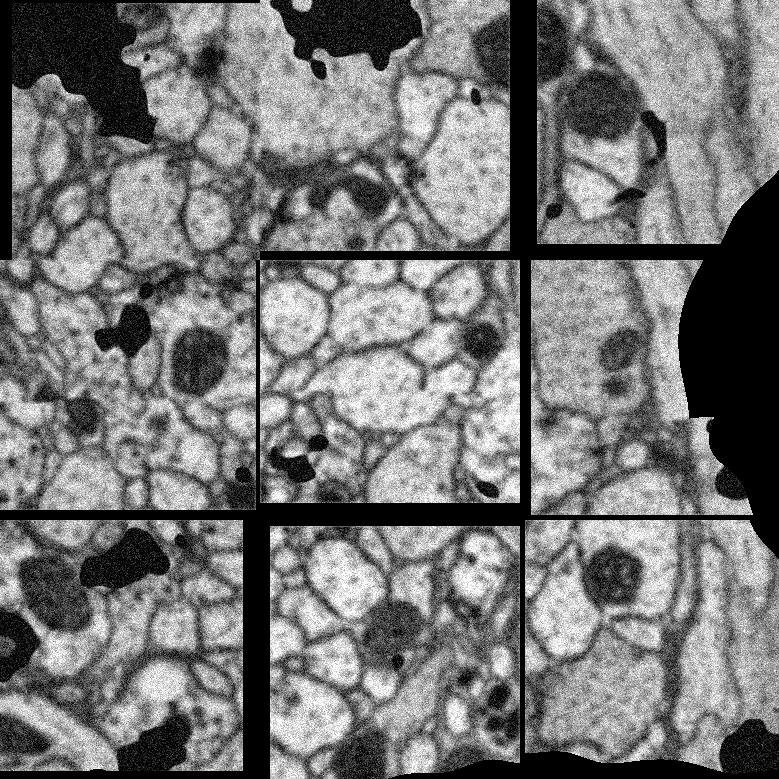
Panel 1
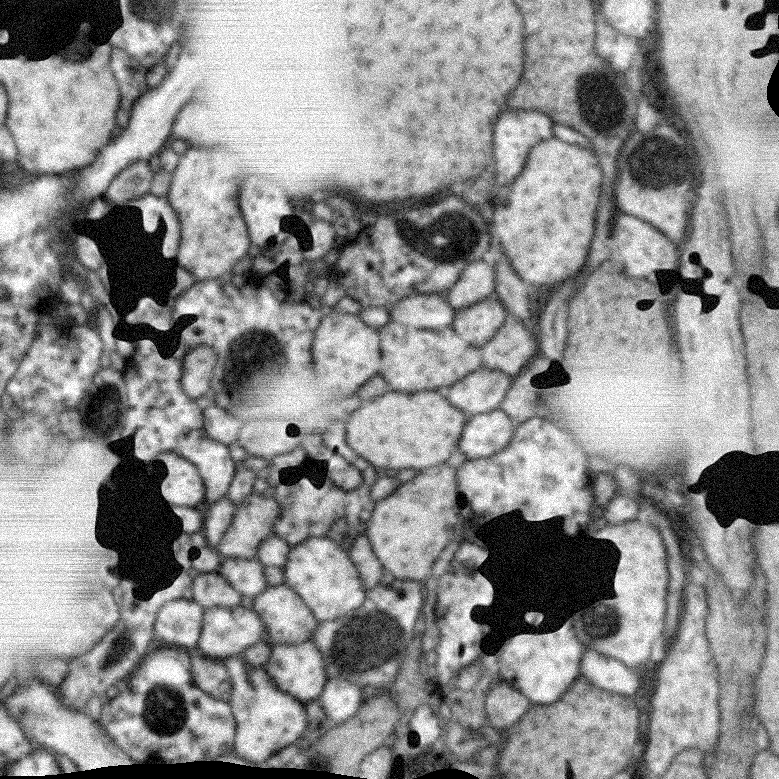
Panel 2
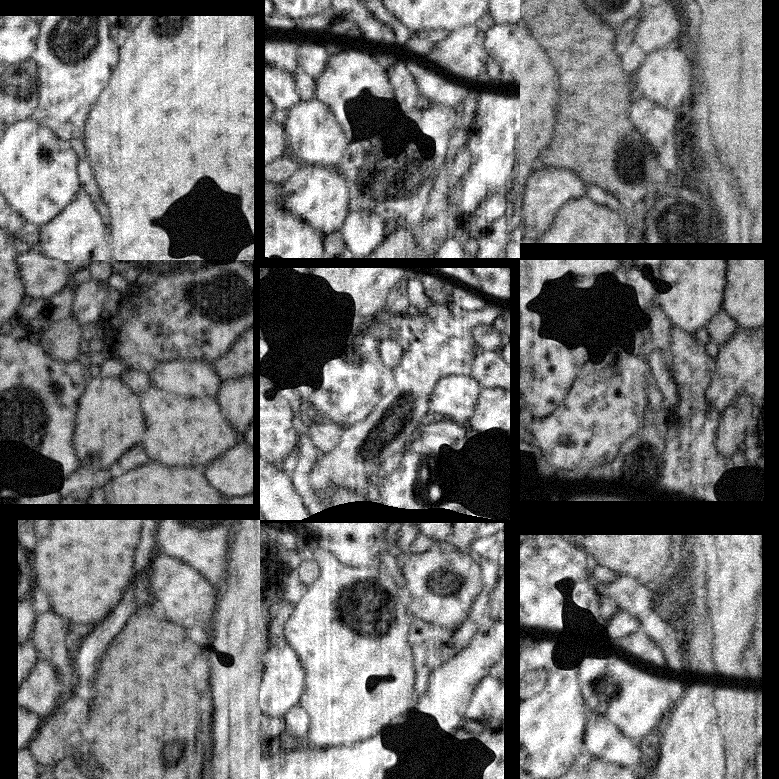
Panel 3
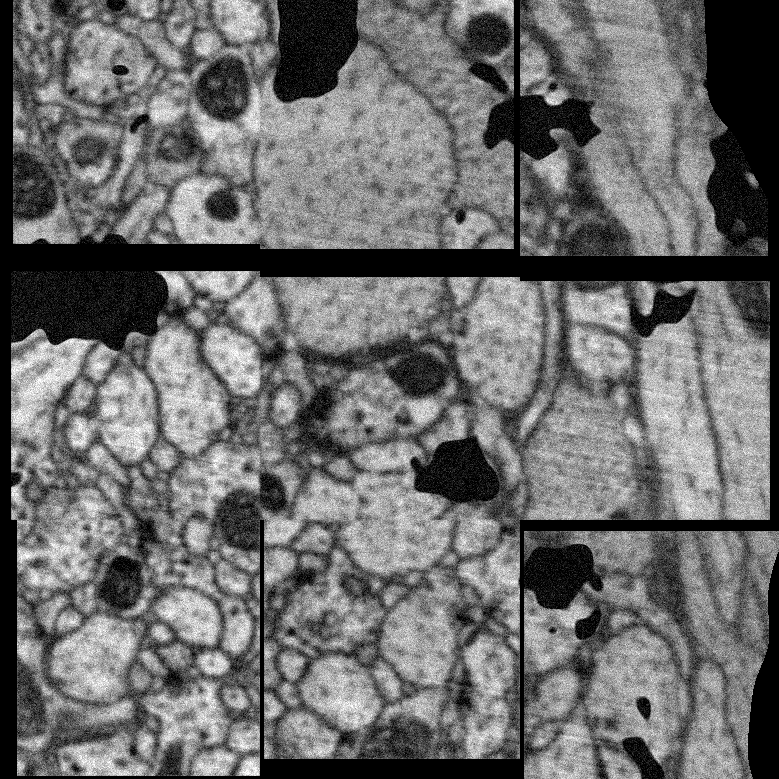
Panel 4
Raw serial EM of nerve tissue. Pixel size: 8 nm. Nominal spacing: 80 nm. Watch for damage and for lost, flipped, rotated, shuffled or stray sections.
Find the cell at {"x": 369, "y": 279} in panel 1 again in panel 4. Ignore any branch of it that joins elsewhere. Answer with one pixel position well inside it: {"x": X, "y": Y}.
{"x": 385, "y": 457}

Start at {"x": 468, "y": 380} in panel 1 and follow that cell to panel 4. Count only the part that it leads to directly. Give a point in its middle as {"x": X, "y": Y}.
{"x": 478, "y": 532}

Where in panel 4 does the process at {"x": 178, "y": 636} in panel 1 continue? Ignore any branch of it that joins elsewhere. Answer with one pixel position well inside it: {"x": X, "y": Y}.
{"x": 211, "y": 771}

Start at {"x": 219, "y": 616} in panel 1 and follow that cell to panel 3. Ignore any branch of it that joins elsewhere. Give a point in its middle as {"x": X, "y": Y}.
{"x": 499, "y": 410}

